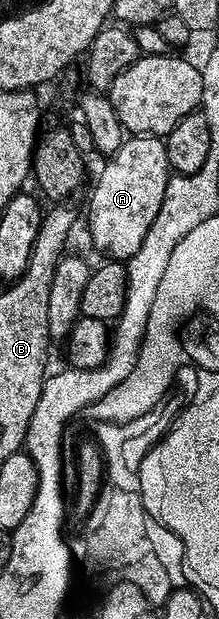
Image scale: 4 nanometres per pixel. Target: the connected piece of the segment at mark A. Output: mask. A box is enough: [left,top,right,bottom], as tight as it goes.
[87,135,173,262]

